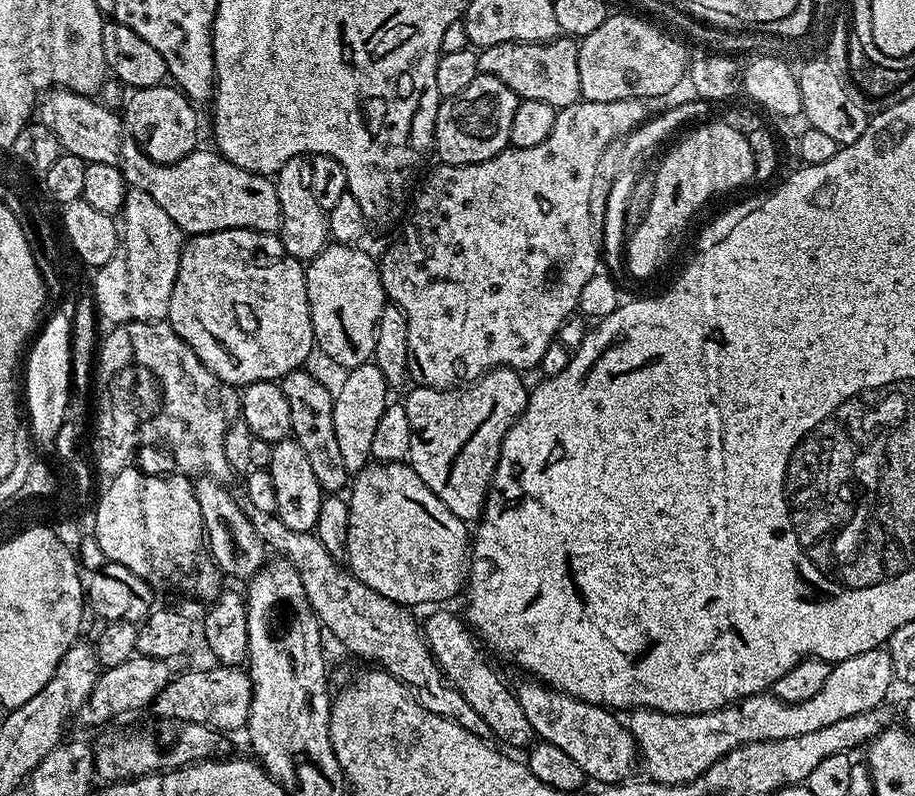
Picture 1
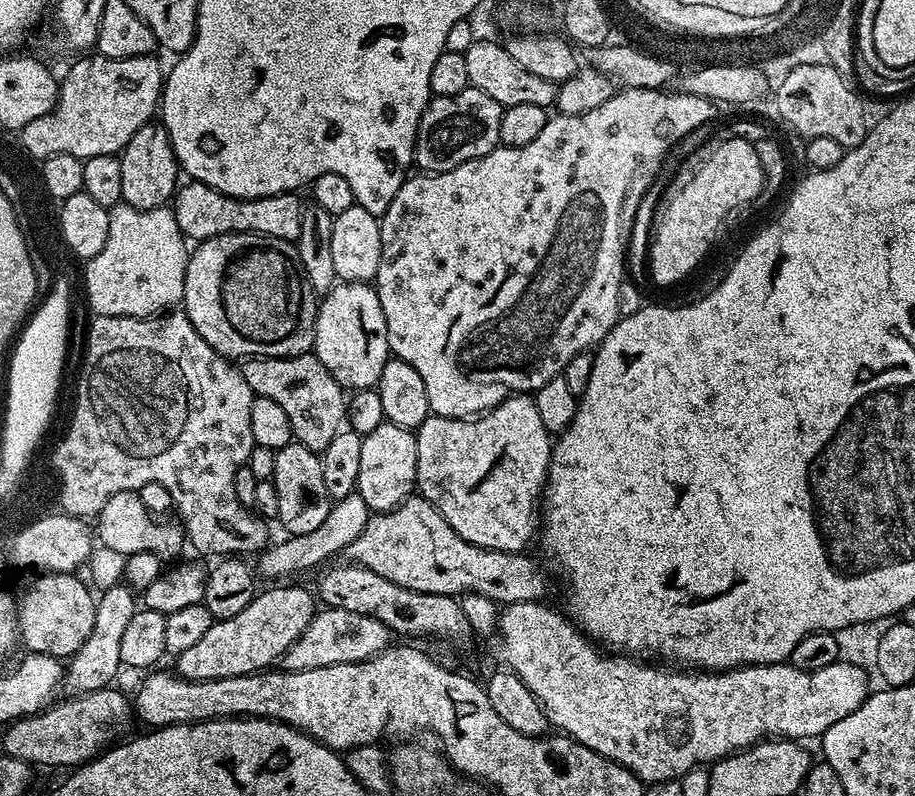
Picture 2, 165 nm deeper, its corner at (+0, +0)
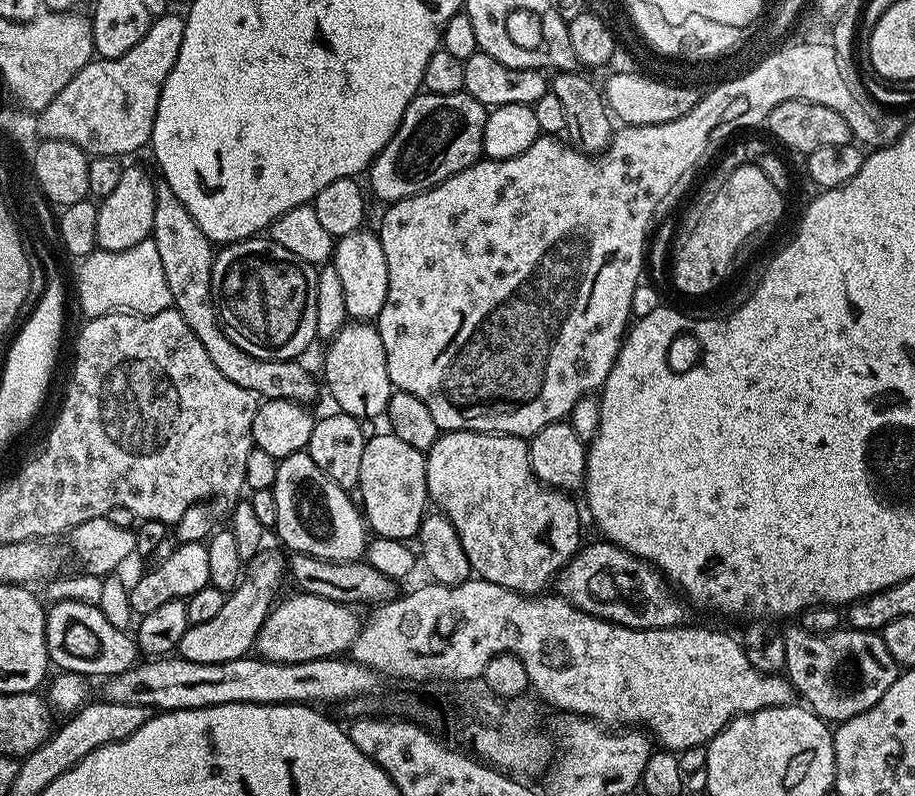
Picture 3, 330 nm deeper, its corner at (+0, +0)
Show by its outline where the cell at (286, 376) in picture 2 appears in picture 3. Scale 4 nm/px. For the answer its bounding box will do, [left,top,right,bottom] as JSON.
[150,179,316,405]

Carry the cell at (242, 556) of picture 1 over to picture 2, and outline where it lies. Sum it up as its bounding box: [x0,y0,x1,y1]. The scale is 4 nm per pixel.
[346,494,548,606]

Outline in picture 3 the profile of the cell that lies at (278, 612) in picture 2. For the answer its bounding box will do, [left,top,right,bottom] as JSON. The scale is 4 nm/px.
[256,590,362,664]

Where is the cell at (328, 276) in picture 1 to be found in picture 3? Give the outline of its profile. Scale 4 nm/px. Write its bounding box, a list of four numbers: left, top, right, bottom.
[324,322,394,422]

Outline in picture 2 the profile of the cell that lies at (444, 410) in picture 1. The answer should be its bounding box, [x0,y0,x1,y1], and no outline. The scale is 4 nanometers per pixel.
[415,394,554,552]

